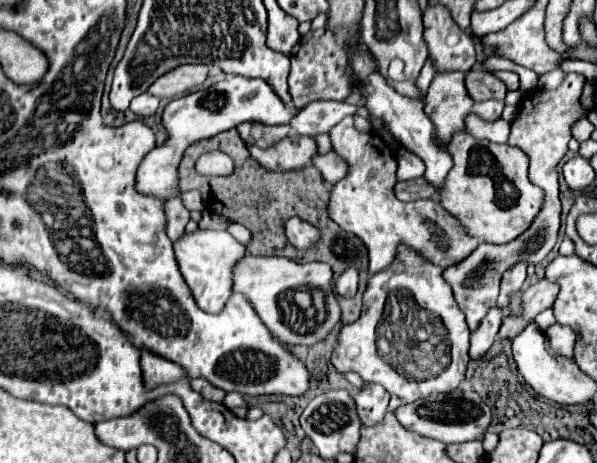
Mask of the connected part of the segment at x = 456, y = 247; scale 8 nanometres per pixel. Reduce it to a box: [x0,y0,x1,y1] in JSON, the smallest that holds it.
[328,116,480,272]

